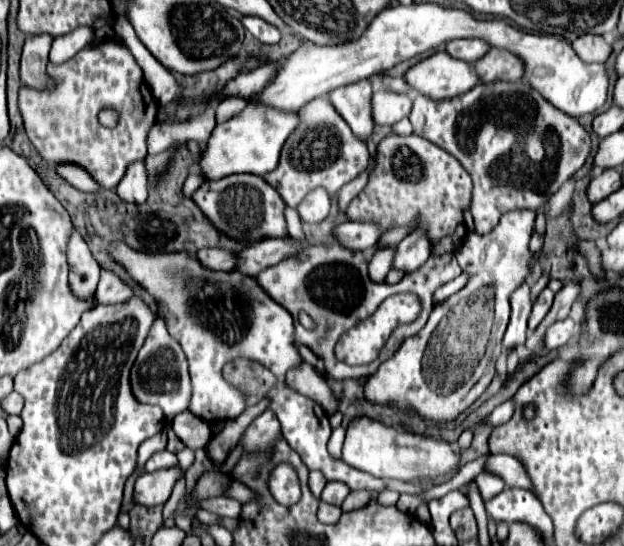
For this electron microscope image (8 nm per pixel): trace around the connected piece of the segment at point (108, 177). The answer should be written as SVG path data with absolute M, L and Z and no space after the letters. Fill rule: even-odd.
M109 37L93 47L83 47L61 65L49 61L47 77L53 79L53 89L19 89L19 111L27 137L49 165L71 163L83 167L103 189L113 191L127 165L147 157L147 133L157 123L159 103L151 95L141 67L123 43L115 43L115 37ZM103 107L113 107L121 113L117 127L101 127L97 113Z

